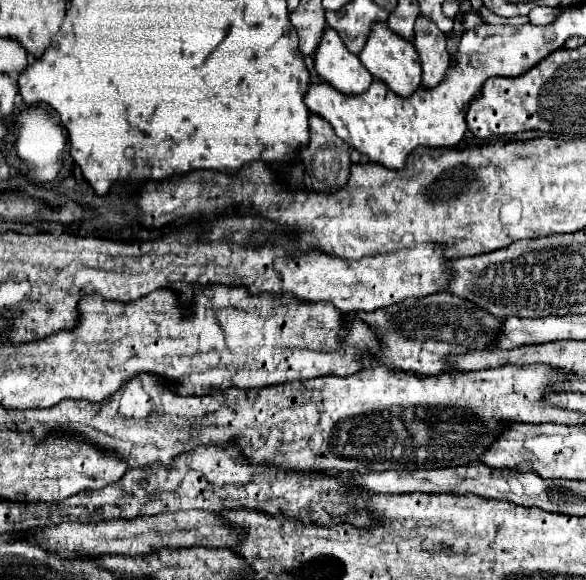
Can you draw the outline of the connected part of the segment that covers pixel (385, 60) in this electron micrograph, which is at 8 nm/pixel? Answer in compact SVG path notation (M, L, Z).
M383 22L373 24L371 34L365 42L365 48L359 54L359 60L363 66L381 82L385 82L395 94L409 96L409 92L415 92L421 82L421 64L419 64L419 54L415 52L415 46L411 40L401 38L399 34L393 34L391 28Z

